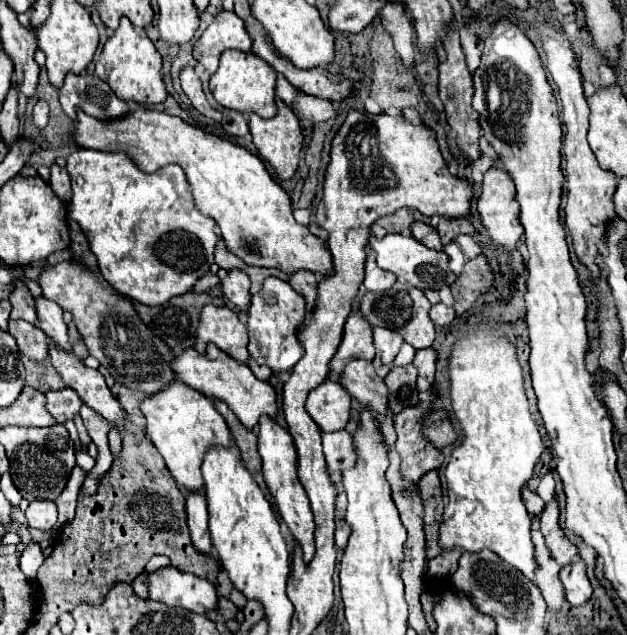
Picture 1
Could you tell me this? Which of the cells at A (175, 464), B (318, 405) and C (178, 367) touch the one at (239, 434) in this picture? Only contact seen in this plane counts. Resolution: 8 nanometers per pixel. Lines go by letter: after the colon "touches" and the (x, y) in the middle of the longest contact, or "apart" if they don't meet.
A: touches (224, 421)
B: apart
C: touches (235, 414)

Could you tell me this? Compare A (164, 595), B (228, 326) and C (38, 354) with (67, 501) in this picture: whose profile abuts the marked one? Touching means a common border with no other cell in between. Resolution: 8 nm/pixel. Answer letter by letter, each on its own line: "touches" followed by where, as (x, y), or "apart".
A: apart
B: apart
C: apart

